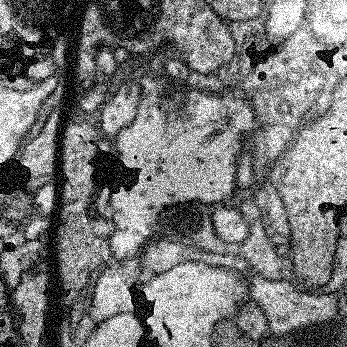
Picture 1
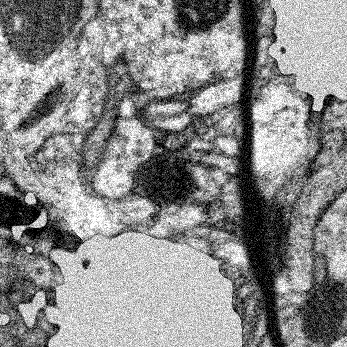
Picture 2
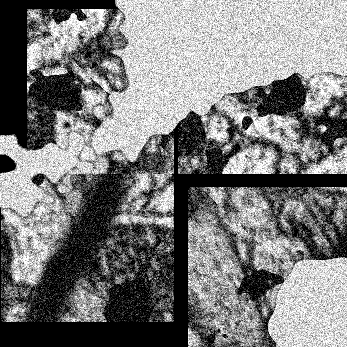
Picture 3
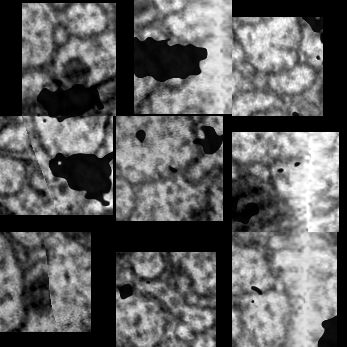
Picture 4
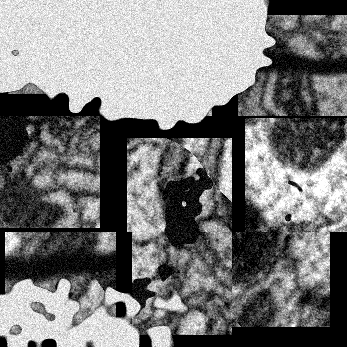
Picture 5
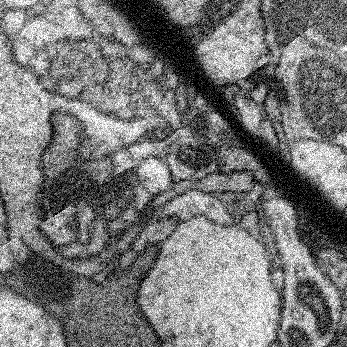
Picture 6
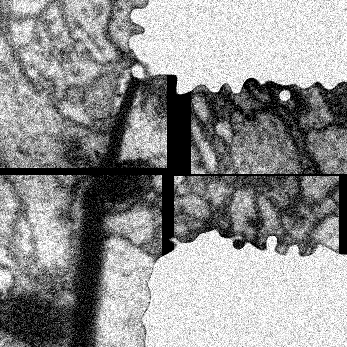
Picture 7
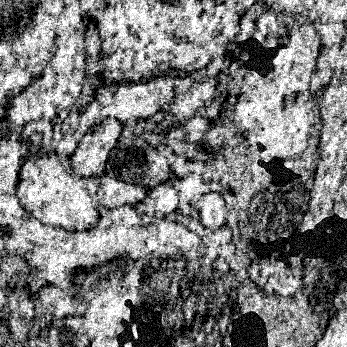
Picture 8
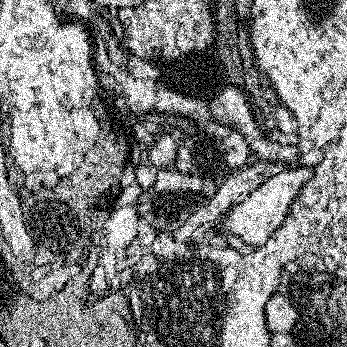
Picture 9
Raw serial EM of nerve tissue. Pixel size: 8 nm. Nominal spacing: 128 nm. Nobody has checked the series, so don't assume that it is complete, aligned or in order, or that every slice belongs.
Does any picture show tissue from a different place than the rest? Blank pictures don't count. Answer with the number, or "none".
4

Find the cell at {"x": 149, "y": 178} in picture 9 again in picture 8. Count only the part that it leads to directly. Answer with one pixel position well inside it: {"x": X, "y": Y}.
{"x": 161, "y": 200}

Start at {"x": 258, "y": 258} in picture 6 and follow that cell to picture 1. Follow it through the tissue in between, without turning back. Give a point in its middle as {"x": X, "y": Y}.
{"x": 171, "y": 317}

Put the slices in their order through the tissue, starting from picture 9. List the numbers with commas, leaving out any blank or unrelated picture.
9, 3, 8, 2, 5, 6, 7, 1

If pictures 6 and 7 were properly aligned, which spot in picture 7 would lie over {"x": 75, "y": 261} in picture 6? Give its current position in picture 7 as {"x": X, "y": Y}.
{"x": 65, "y": 293}

